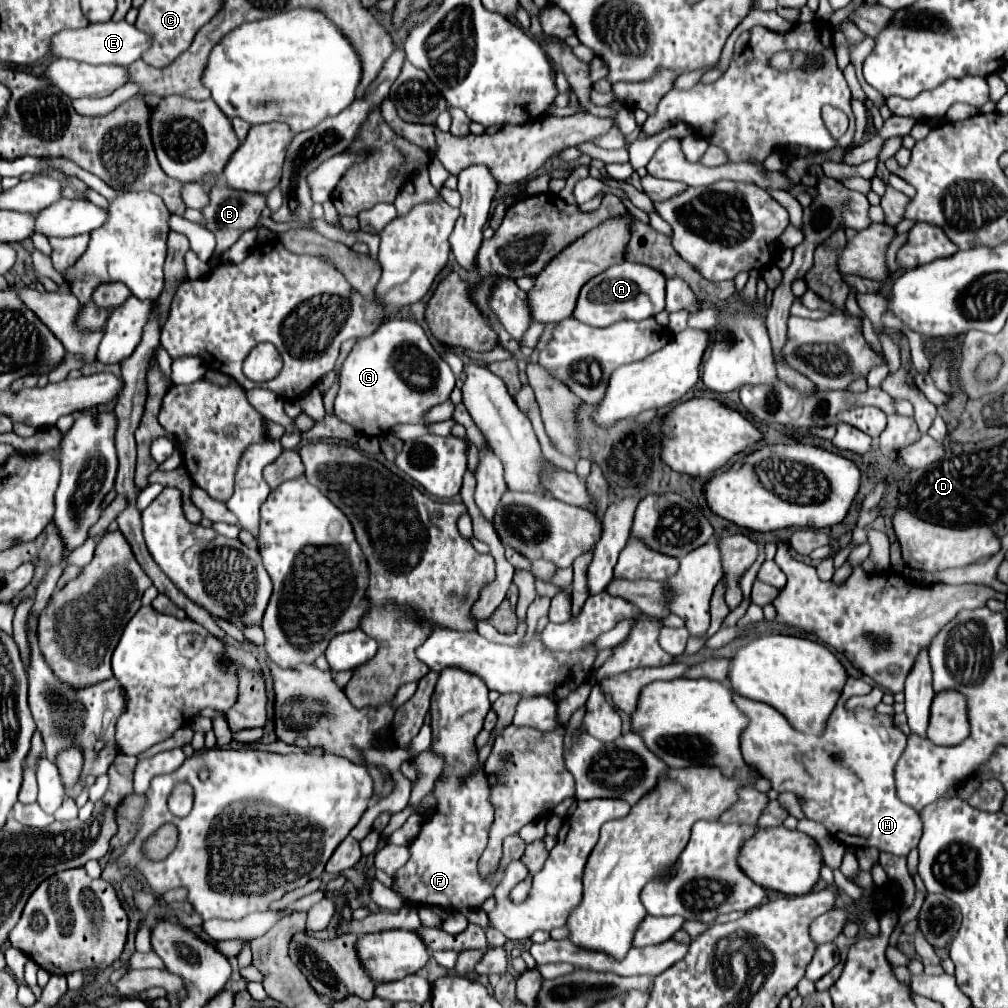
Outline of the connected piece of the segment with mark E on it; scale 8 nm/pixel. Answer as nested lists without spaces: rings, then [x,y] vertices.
[[[126,20],[120,22],[102,22],[88,24],[80,30],[64,30],[52,38],[52,56],[56,58],[72,58],[88,64],[122,64],[130,66],[134,60],[140,60],[142,54],[152,46],[152,36],[138,30],[134,24]]]

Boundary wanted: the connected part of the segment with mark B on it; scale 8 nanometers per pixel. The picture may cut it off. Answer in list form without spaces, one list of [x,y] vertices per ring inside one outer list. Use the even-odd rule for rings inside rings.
[[[216,184],[210,192],[210,204],[204,206],[202,216],[204,216],[204,226],[216,234],[216,250],[214,254],[220,256],[224,250],[228,250],[242,232],[254,228],[258,224],[258,218],[262,210],[266,208],[266,196],[264,194],[250,194],[250,192],[236,192],[226,188],[224,184]]]

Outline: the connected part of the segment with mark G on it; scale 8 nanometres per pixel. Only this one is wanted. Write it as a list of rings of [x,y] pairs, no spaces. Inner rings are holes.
[[[390,318],[382,322],[372,336],[360,338],[352,348],[352,352],[348,354],[340,372],[340,388],[334,400],[334,412],[340,420],[348,422],[360,434],[382,436],[398,424],[428,424],[424,414],[436,404],[446,402],[454,386],[456,386],[456,376],[452,368],[432,348],[424,330],[412,320]]]

